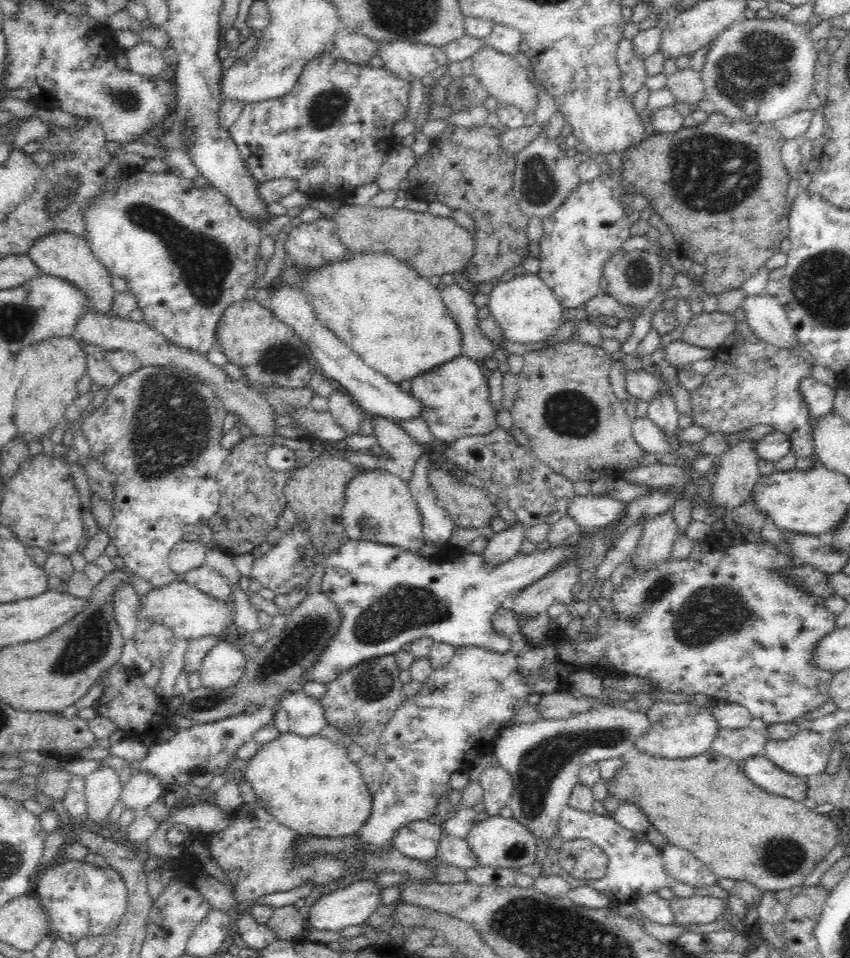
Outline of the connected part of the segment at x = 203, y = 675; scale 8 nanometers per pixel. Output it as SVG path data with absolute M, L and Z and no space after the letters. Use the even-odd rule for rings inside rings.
M218 642L206 654L197 672L202 687L222 690L236 684L244 668L246 668L246 660L236 646L228 642Z

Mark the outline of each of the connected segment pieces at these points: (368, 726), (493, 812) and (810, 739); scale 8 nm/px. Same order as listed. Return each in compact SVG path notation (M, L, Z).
M394 654L364 660L339 673L336 680L330 680L324 696L319 699L327 724L338 727L348 736L349 742L360 744L366 755L375 754L382 731L404 702L403 684L398 677L400 671Z
M494 762L484 768L479 775L479 784L483 788L483 803L489 816L496 816L500 809L508 805L513 792L513 780L502 765Z
M802 730L786 740L769 739L763 756L784 772L810 777L826 770L830 752L829 735Z

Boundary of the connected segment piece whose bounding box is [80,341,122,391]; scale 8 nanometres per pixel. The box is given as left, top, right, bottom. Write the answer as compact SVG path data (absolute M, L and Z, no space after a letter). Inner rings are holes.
M80 341L87 355L87 374L94 384L106 387L109 391L122 379L122 375L115 372L105 360L105 352L99 346Z

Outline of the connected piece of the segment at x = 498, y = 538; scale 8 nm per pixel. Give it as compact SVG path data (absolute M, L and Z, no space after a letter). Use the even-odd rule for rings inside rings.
M510 524L506 530L496 533L489 538L488 544L481 554L486 564L500 564L512 560L520 550L522 540L525 538L526 526Z

